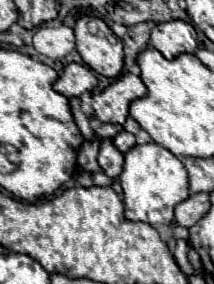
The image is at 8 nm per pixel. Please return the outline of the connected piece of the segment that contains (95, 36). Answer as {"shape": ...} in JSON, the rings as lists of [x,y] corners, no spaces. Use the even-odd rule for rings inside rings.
{"shape":[[[83,16],[75,24],[77,52],[83,62],[107,78],[117,78],[123,70],[123,42],[101,18]]]}

